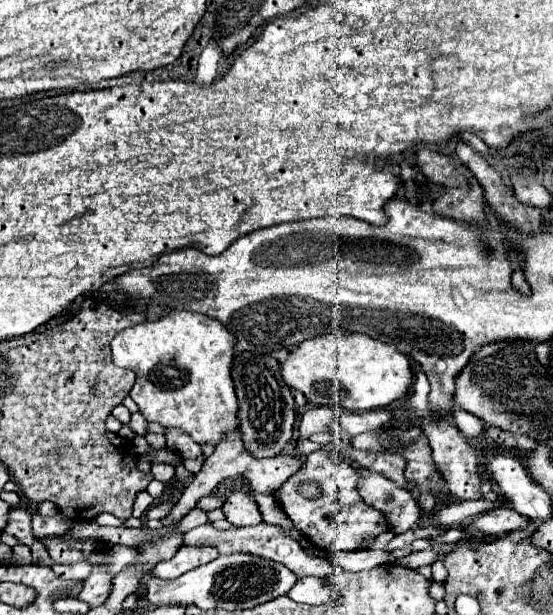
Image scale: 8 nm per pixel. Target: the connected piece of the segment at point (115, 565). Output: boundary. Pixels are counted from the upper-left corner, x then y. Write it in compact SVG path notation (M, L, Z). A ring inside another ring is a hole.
M117 544L117 546L113 546L113 550L107 554L107 560L109 560L107 570L117 576L117 572L119 572L121 568L129 566L129 564L133 562L133 558L137 558L137 548L129 548L129 546Z

